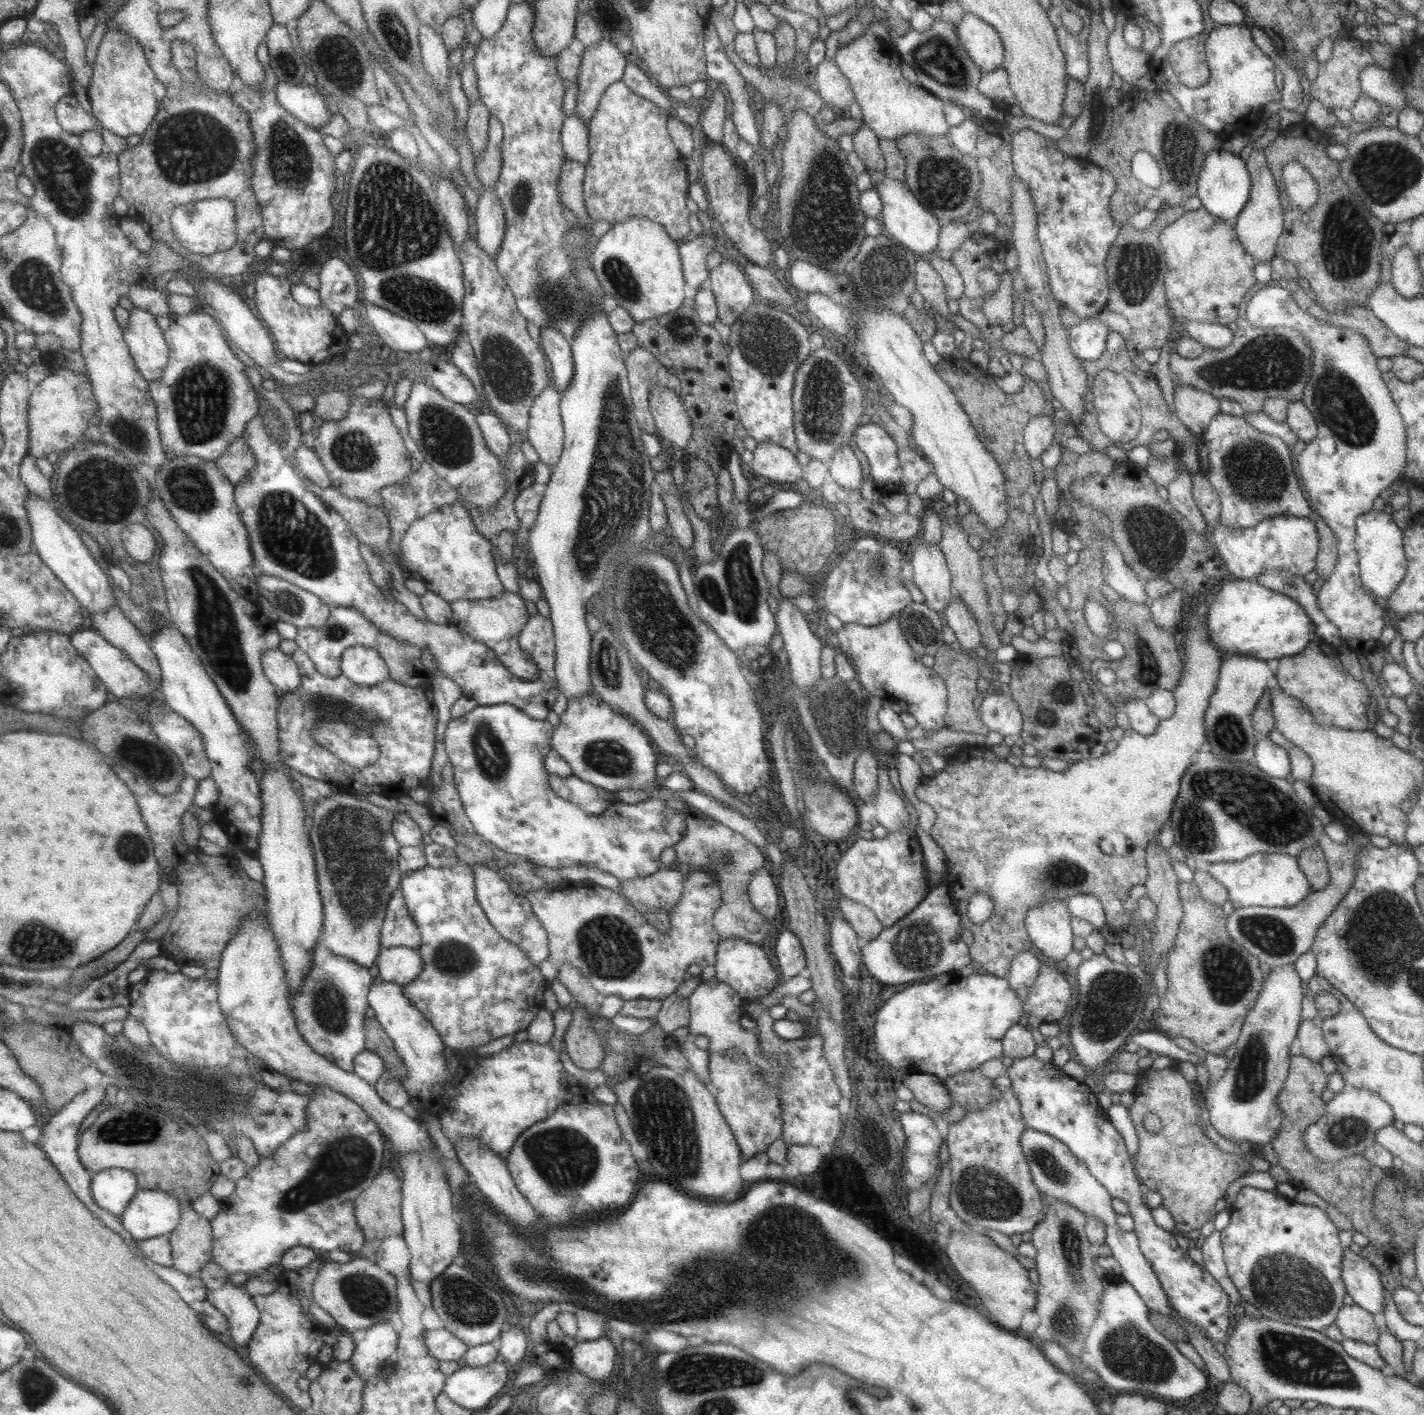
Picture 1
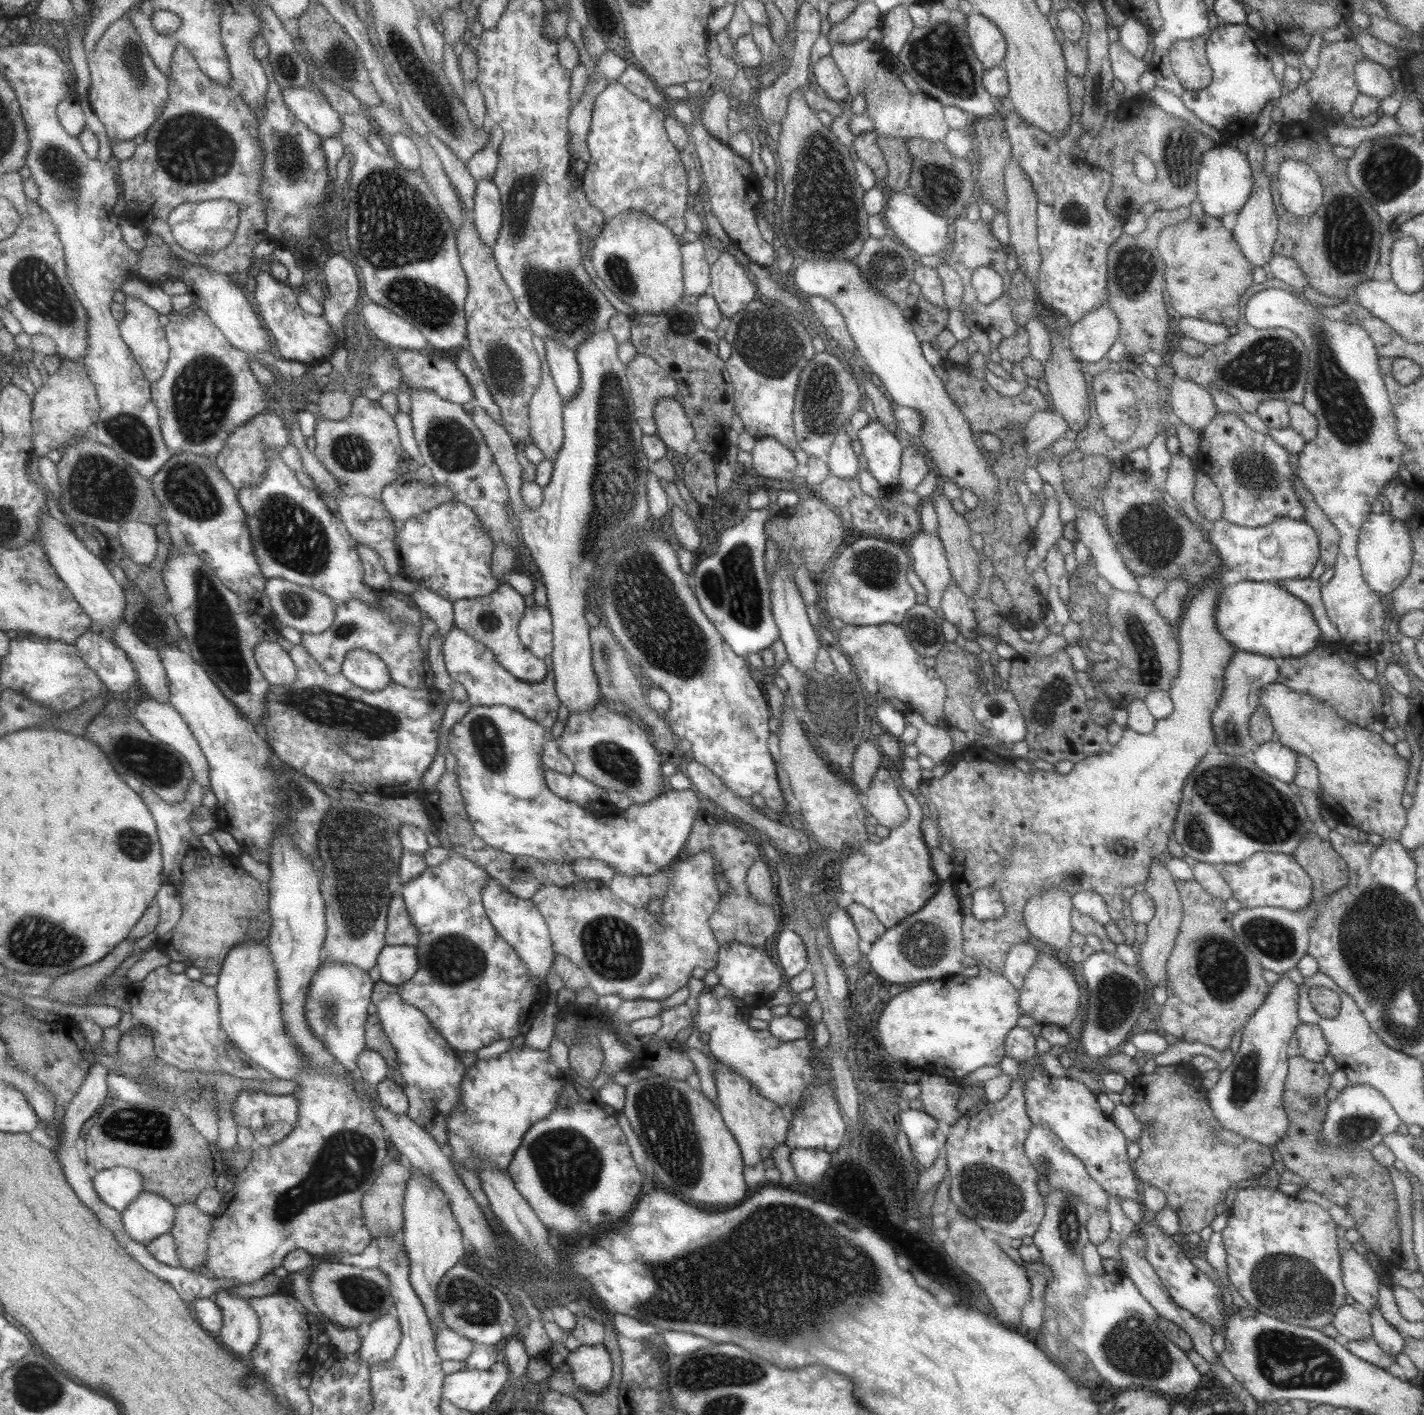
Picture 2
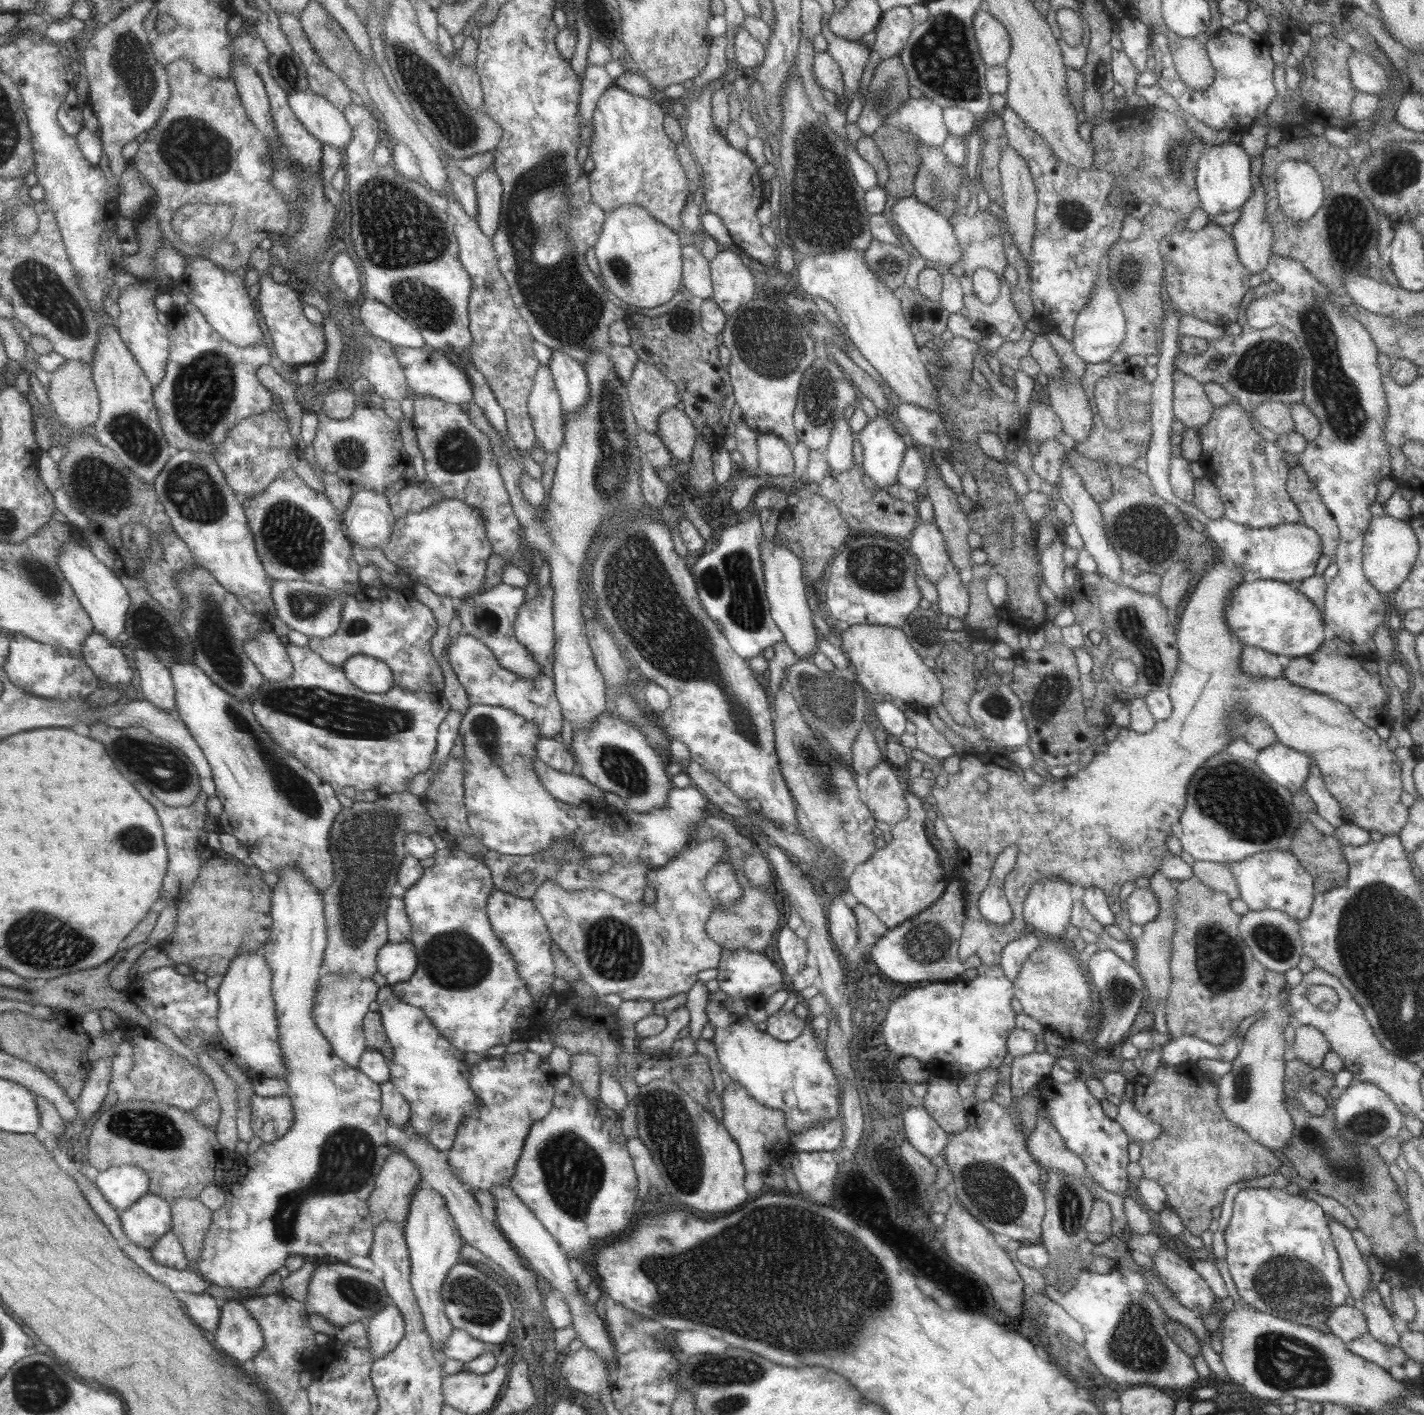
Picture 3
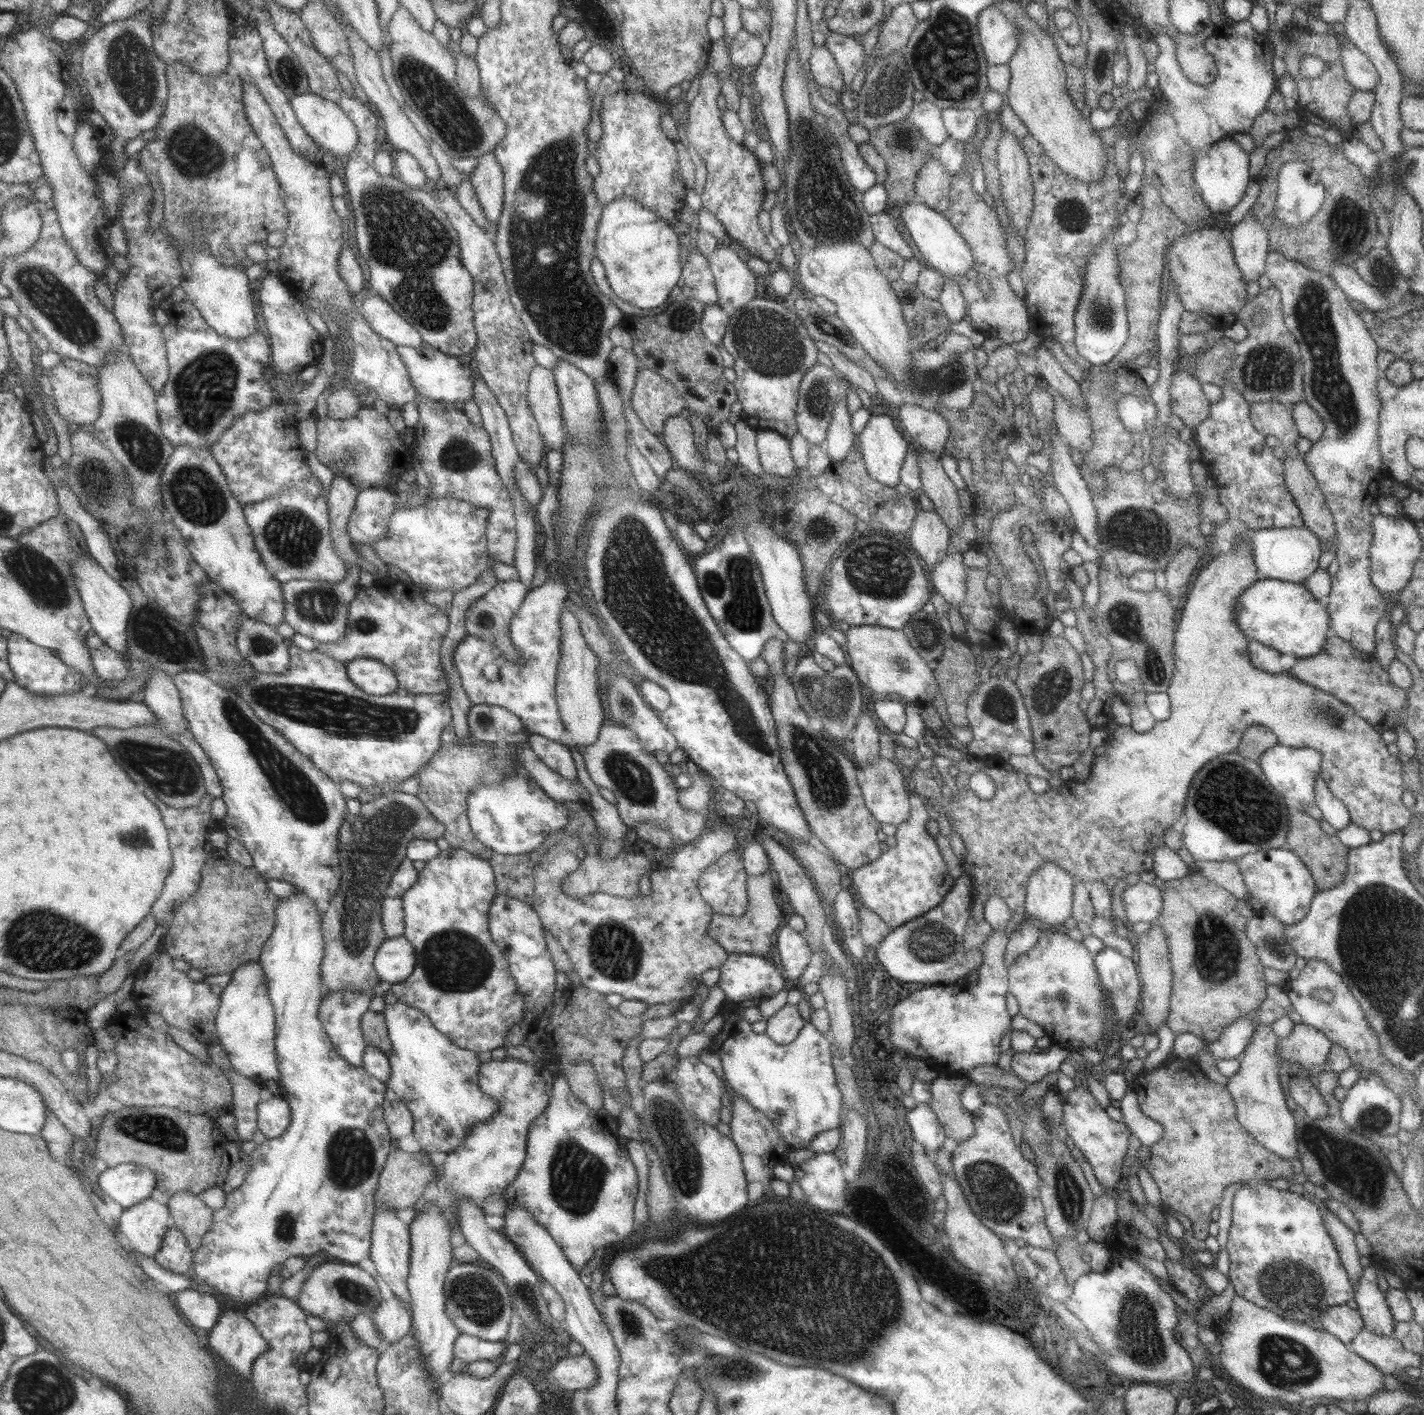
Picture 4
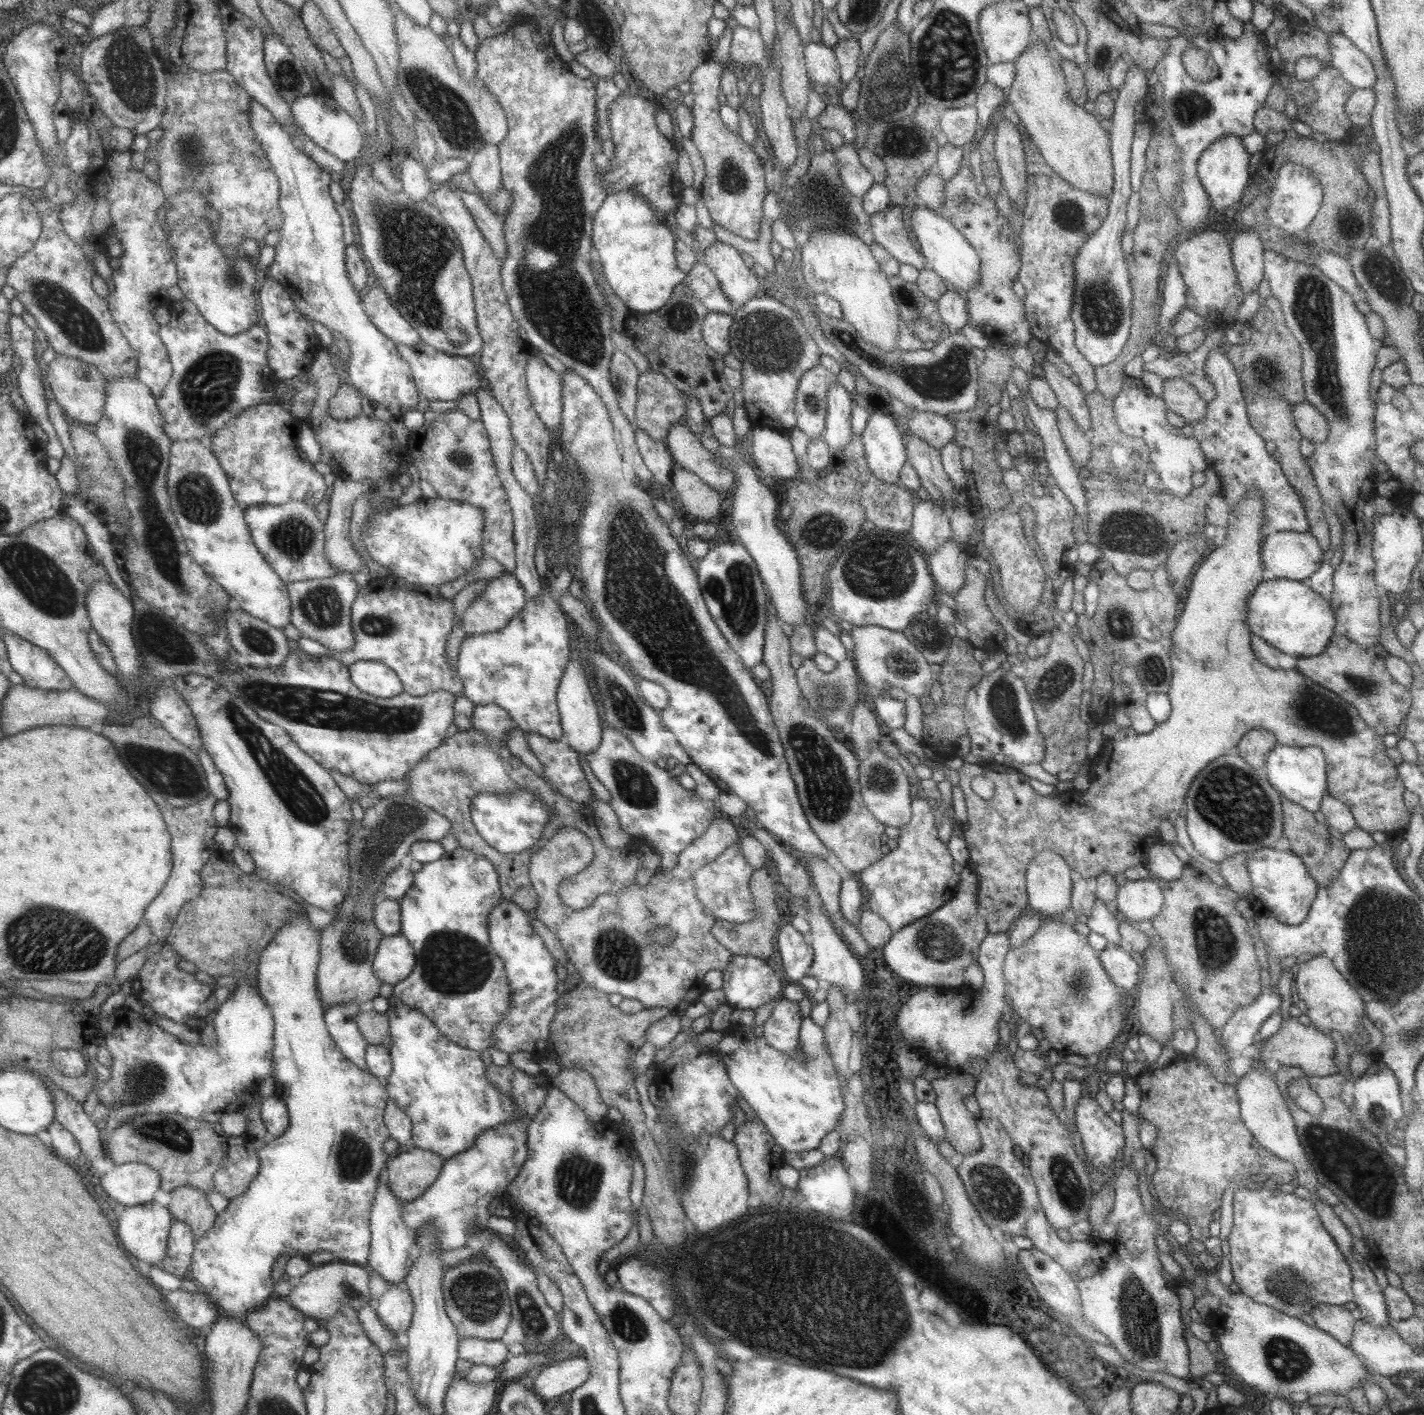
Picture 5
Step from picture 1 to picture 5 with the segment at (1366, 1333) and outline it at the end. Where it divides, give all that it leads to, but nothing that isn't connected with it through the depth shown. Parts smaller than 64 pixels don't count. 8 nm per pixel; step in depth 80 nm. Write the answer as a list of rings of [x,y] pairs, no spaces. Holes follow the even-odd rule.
[[[1315,1304],[1308,1315],[1313,1319],[1315,1328],[1326,1332],[1341,1344],[1349,1347],[1357,1320],[1349,1310],[1344,1308],[1344,1305]]]

